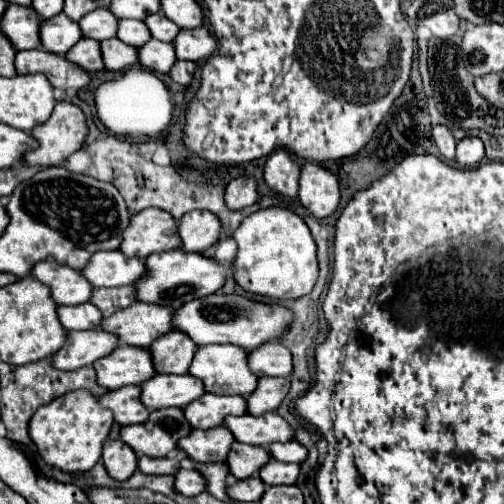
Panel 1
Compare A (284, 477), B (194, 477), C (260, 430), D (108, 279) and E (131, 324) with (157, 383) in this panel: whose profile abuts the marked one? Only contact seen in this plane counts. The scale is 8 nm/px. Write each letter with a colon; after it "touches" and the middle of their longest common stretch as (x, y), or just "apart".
A: apart
B: apart
C: apart
D: apart
E: apart

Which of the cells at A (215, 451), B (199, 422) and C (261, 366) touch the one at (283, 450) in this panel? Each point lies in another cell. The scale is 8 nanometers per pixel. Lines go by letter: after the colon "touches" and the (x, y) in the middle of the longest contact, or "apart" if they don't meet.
A: apart
B: apart
C: apart

